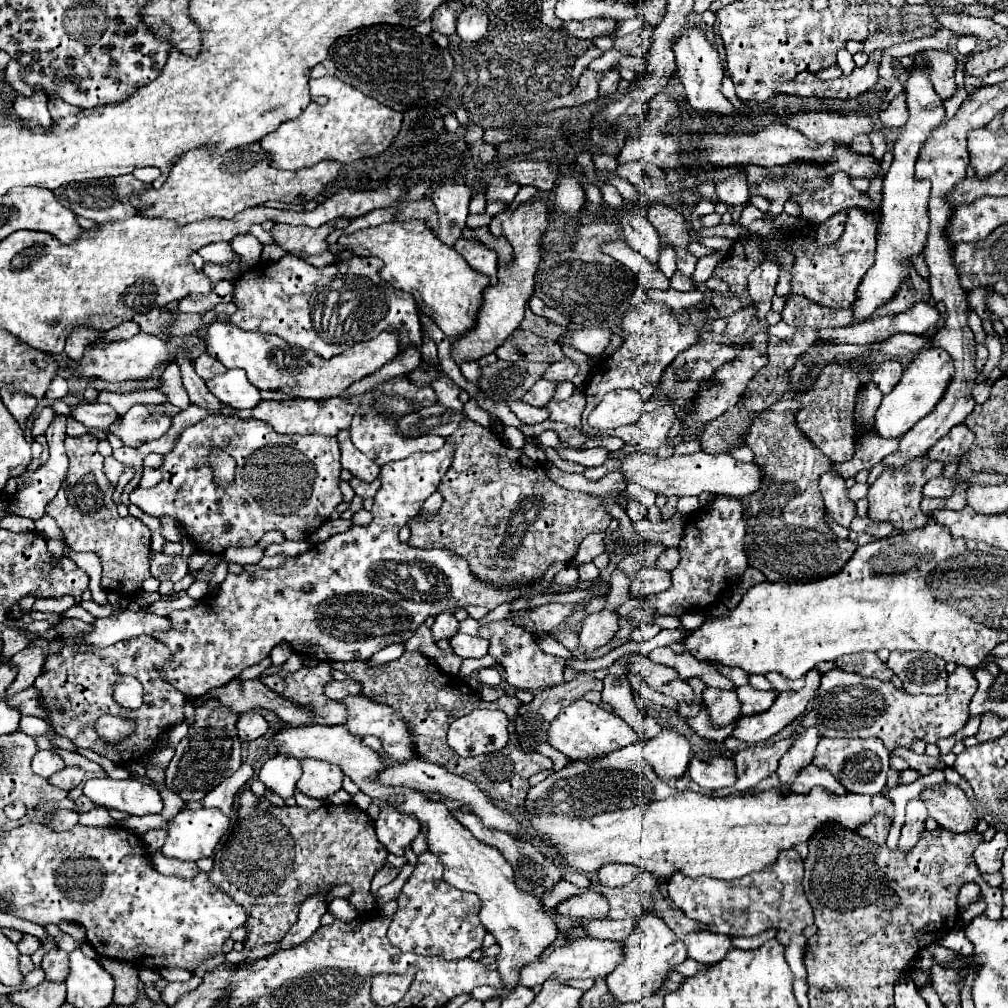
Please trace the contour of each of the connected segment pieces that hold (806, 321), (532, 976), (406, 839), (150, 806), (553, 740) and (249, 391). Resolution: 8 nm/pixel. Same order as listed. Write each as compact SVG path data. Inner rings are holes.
M790 292L786 296L782 320L796 328L798 326L832 328L832 326L850 326L854 320L854 314L852 314L852 308L826 308L826 306L814 304L802 294Z
M580 938L574 942L568 942L550 954L542 956L536 962L530 962L520 968L518 972L518 984L532 988L536 984L544 984L548 978L558 978L570 980L570 978L604 978L610 974L616 966L618 960L622 958L622 944L620 942L608 942L608 940L590 940L590 938Z
M382 802L380 816L374 824L378 840L388 848L388 852L396 856L402 856L404 848L410 846L410 842L420 832L420 822L414 816L396 808L392 802Z
M90 778L82 784L82 794L98 806L120 810L130 816L162 812L162 798L158 790L138 782L136 778Z
M580 698L580 700L574 700L572 704L568 704L560 710L560 716L550 724L548 742L556 750L566 754L570 760L588 760L588 758L598 758L598 756L604 756L608 752L620 750L624 746L636 744L638 734L620 716L606 712L600 706L590 704L584 698Z
M228 370L222 376L214 376L206 382L206 386L220 402L232 408L254 408L262 402L260 390L242 370Z

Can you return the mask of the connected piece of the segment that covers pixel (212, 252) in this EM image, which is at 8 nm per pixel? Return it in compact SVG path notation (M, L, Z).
M212 242L212 244L206 244L204 248L200 248L198 254L204 258L204 262L226 264L232 260L234 252L230 248L230 242Z

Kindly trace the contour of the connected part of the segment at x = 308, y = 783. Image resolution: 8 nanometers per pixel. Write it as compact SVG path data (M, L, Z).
M310 758L300 760L300 764L302 764L302 776L296 782L296 790L300 790L302 794L324 800L342 788L344 780L342 768Z

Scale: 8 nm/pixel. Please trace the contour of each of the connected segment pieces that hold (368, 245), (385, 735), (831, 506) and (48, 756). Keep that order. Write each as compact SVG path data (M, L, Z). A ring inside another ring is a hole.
M422 220L388 222L352 236L340 236L338 246L356 256L378 256L384 262L380 276L394 288L410 292L420 314L426 314L436 322L446 336L456 338L474 326L482 292L488 286L488 276L474 272L466 260L462 260L454 248L442 244Z
M362 694L346 696L338 702L346 708L344 726L350 734L378 736L382 740L382 750L392 760L416 756L414 744L410 744L410 730L390 706L366 700Z
M834 470L824 472L820 476L820 492L824 496L826 512L832 516L832 520L844 528L850 528L850 522L856 516L856 504L848 498L844 478L840 478Z
M38 750L32 758L32 770L42 778L50 778L54 772L62 768L64 768L62 758L50 750Z

